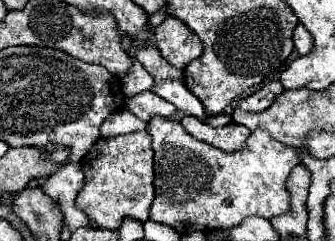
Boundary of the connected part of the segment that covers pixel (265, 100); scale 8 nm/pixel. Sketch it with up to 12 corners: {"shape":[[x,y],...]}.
{"shape":[[280,81],[266,83],[236,107],[260,113],[284,91]]}

